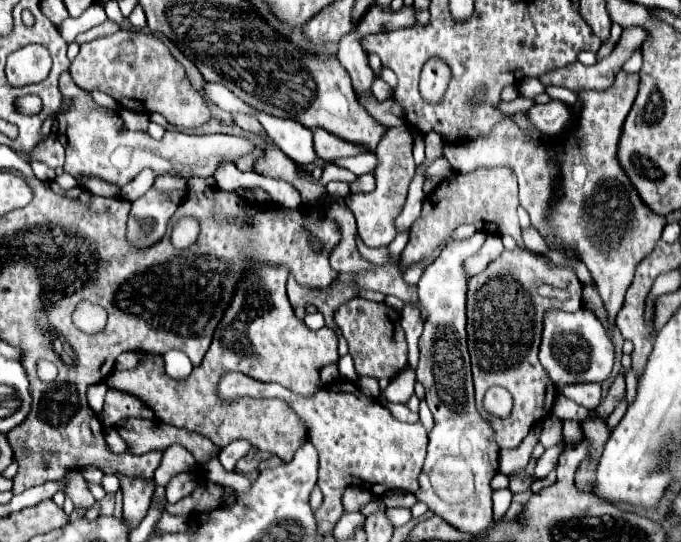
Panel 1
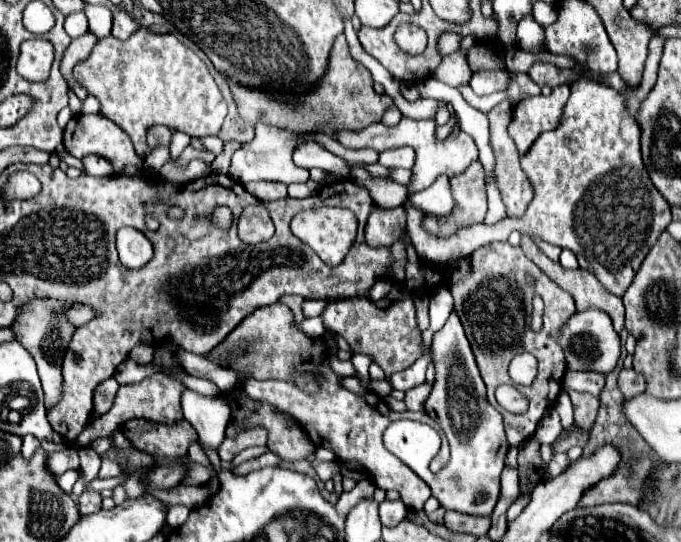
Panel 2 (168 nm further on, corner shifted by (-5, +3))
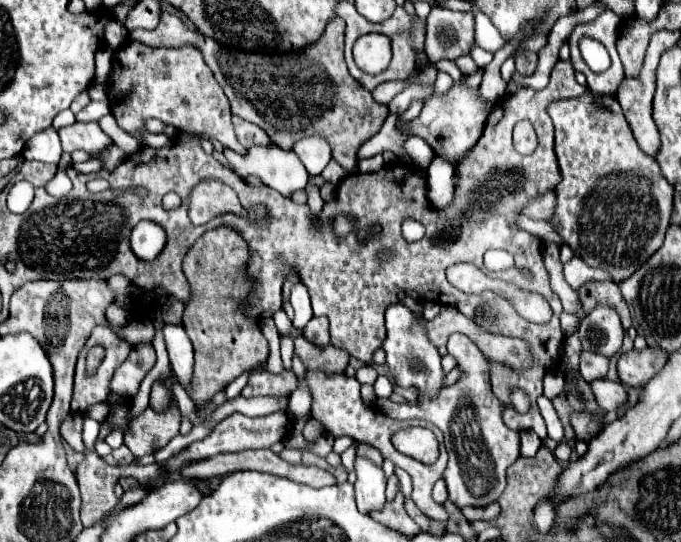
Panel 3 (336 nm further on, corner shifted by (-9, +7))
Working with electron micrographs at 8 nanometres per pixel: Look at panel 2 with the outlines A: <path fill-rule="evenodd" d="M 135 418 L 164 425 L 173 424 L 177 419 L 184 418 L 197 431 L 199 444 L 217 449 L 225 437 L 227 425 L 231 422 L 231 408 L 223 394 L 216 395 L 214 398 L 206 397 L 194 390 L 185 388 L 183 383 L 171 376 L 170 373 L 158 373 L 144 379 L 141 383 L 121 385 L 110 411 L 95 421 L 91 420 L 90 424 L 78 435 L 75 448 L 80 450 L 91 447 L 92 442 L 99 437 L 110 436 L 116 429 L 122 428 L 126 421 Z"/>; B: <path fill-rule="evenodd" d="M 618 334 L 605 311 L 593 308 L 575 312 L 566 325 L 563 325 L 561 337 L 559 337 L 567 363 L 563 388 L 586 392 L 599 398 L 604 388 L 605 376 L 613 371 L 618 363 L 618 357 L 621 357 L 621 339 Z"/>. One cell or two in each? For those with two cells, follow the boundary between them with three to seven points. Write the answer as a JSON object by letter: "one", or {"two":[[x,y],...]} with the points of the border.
{"A":{"two":[[185,388],[180,395],[183,417]]},"B":{"two":[[567,370],[596,371],[604,376]]}}

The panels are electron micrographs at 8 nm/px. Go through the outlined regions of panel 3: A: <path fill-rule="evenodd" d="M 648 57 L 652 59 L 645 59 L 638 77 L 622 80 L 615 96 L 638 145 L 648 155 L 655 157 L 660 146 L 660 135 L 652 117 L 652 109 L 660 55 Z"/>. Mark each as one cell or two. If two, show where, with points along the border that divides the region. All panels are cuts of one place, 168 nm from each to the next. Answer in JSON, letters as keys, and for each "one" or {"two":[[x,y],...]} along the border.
{"A":"one"}

